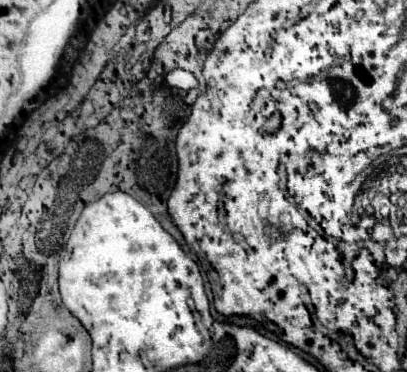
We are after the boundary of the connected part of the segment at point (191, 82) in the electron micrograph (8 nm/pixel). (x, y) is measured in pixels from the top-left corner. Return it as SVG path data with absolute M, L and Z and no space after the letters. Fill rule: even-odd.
M173 70L173 72L169 72L165 76L165 82L169 86L181 88L181 90L191 90L191 88L197 88L199 86L197 78L191 72L187 72L187 70Z

